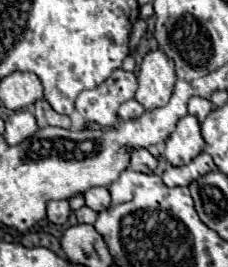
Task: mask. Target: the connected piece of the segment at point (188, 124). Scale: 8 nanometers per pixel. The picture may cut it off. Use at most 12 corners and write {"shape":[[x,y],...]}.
{"shape":[[188,114],[166,140],[172,166],[194,160],[204,148],[200,124]]}

